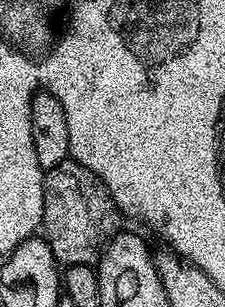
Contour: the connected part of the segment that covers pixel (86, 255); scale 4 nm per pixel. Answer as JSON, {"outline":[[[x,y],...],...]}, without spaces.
{"outline":[[[69,159],[44,173],[42,237],[61,266],[95,266],[108,242],[121,232],[120,221],[122,214],[110,191],[86,167]]]}

